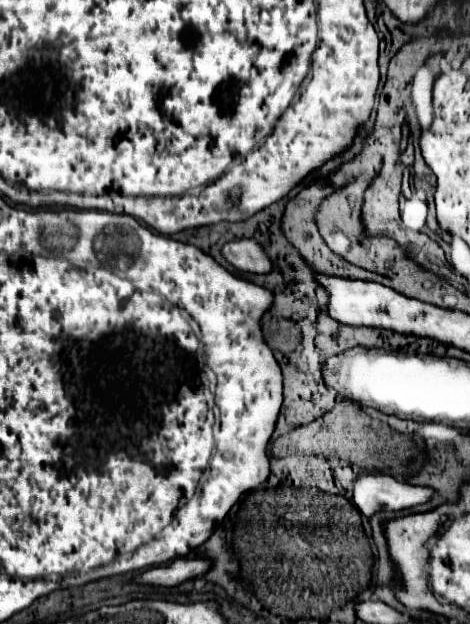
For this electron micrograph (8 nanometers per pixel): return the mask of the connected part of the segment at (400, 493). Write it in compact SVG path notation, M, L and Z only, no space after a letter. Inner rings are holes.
M362 474L354 484L354 504L366 518L378 512L414 508L430 502L434 496L434 488L400 482L388 474Z

